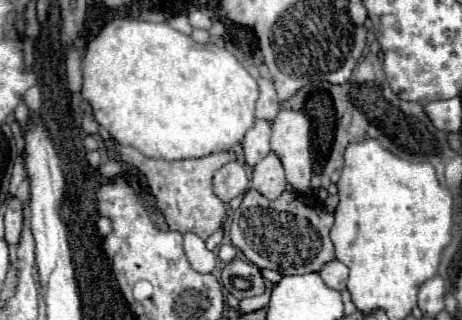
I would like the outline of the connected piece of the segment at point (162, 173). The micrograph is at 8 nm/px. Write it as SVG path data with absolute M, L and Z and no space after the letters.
M115 142L115 148L119 150L121 162L139 168L139 172L147 178L149 190L157 200L157 208L163 212L171 230L177 230L181 234L193 232L199 238L207 240L215 230L219 230L227 224L227 204L215 196L213 176L221 166L237 160L235 152L227 150L227 152L215 152L211 156L193 158L193 160L165 162L165 160L147 158L139 150L135 150L131 146L119 146L117 142Z

